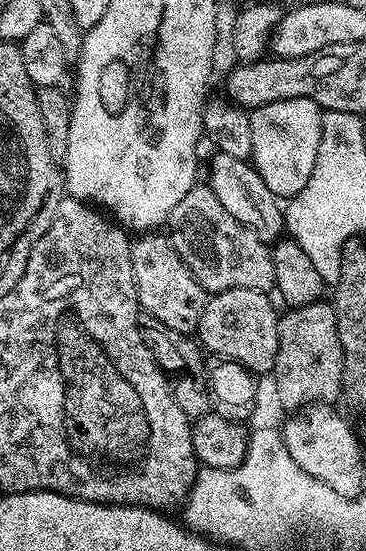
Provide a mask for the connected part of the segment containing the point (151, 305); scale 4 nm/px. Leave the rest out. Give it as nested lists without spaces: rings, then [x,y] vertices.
[[[142,232],[130,243],[132,276],[139,307],[151,314],[157,325],[165,326],[190,336],[197,331],[200,316],[208,301],[208,291],[192,276],[192,272],[180,260],[169,237],[162,232]]]

